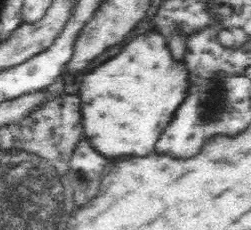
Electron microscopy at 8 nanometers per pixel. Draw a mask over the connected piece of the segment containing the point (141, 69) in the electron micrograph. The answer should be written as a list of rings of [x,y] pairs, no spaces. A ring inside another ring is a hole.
[[[150,28],[145,34],[139,34],[127,42],[119,54],[82,76],[78,92],[81,95],[84,134],[93,147],[108,159],[152,154],[163,128],[167,127],[180,103],[187,98],[190,86],[185,60],[175,60],[162,32]]]

